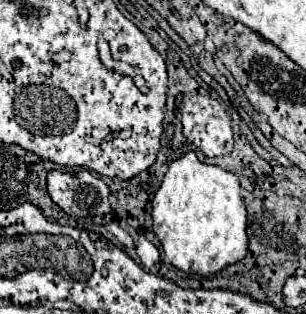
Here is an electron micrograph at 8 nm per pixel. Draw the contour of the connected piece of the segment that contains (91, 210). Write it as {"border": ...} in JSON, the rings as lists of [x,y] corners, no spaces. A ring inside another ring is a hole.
{"border":[[[88,170],[78,174],[48,172],[48,194],[68,216],[98,216],[110,212],[108,186]]]}

